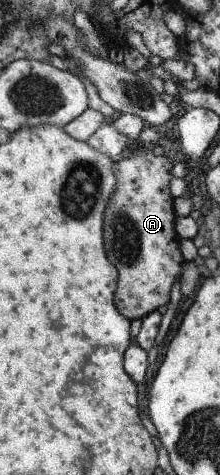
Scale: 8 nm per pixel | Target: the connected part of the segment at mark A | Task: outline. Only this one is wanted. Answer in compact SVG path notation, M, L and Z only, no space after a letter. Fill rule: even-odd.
M137 144L136 147L133 152L122 154L113 163L115 186L104 208L104 227L102 227L106 255L118 272L114 305L129 320L141 319L156 311L158 307L168 304L170 289L176 277L181 277L181 267L184 263L178 250L180 238L174 229L176 219L173 210L174 198L168 190L168 181L173 177L170 174L173 164L165 154L160 156L154 154L150 146Z

